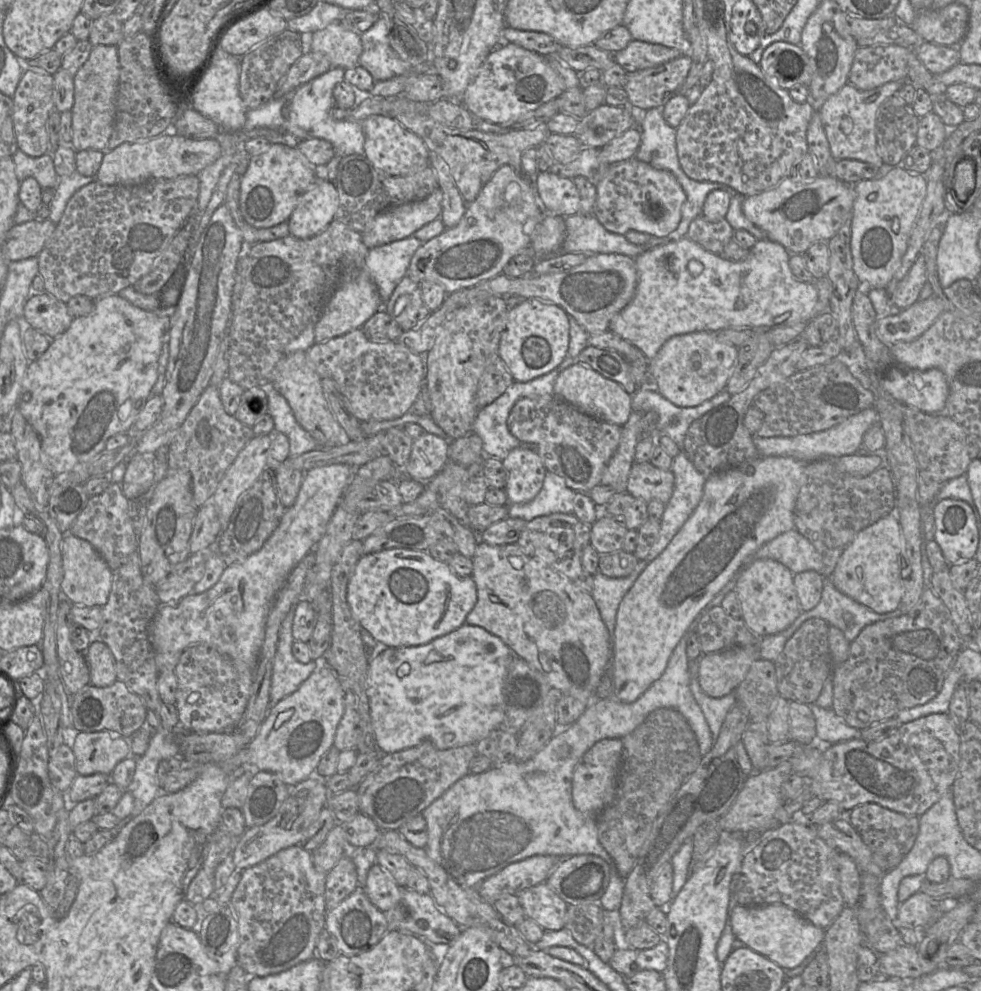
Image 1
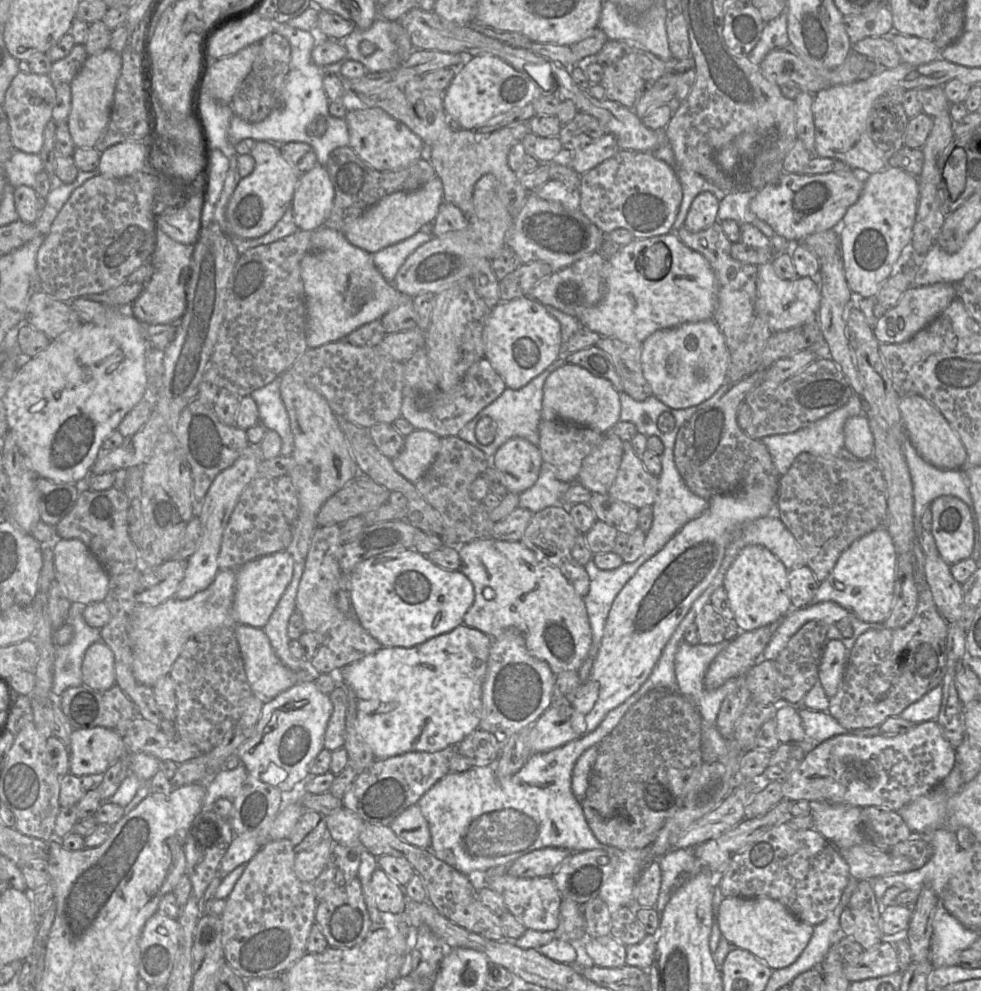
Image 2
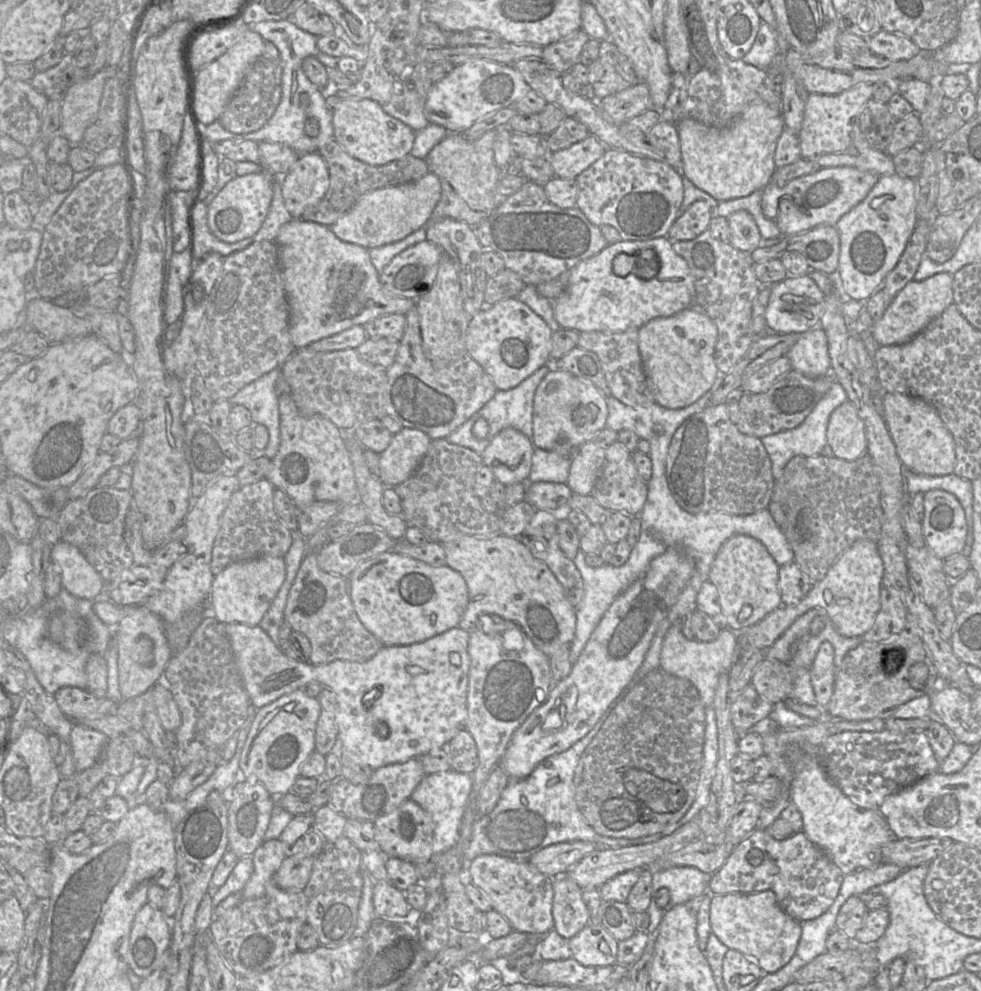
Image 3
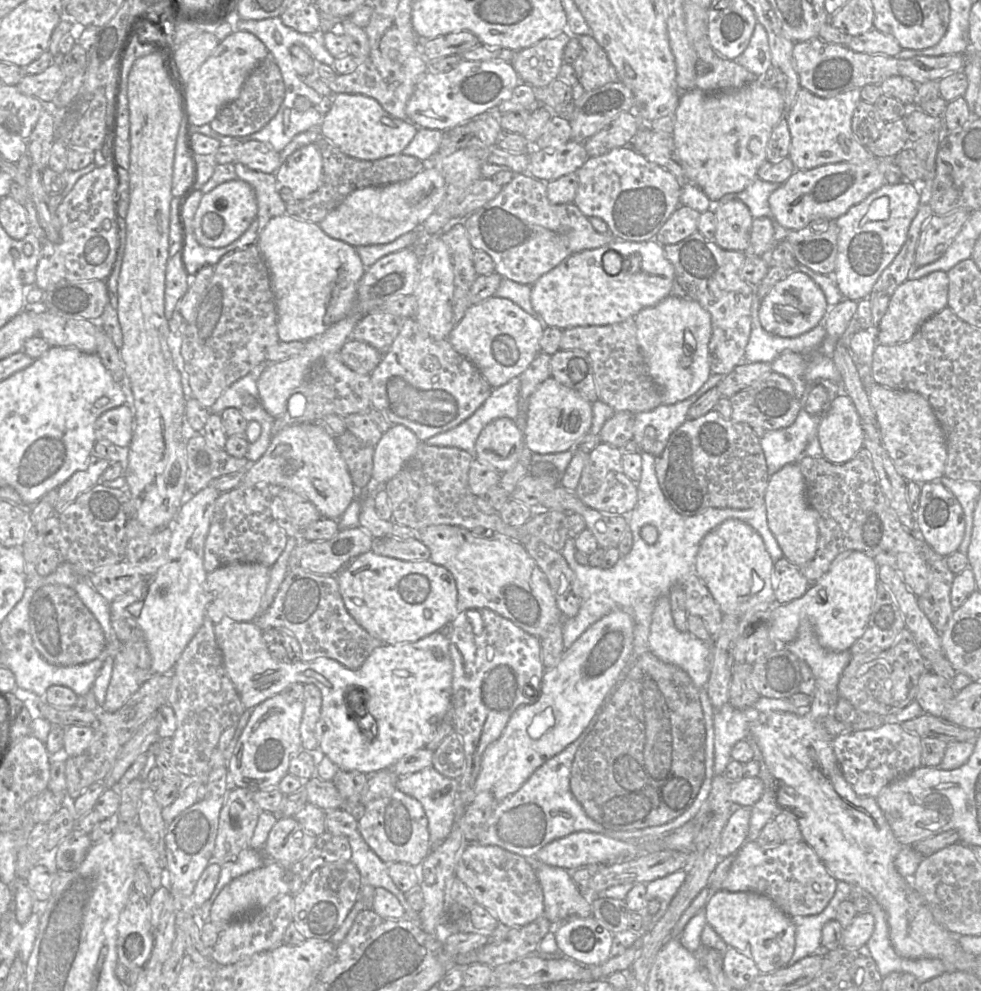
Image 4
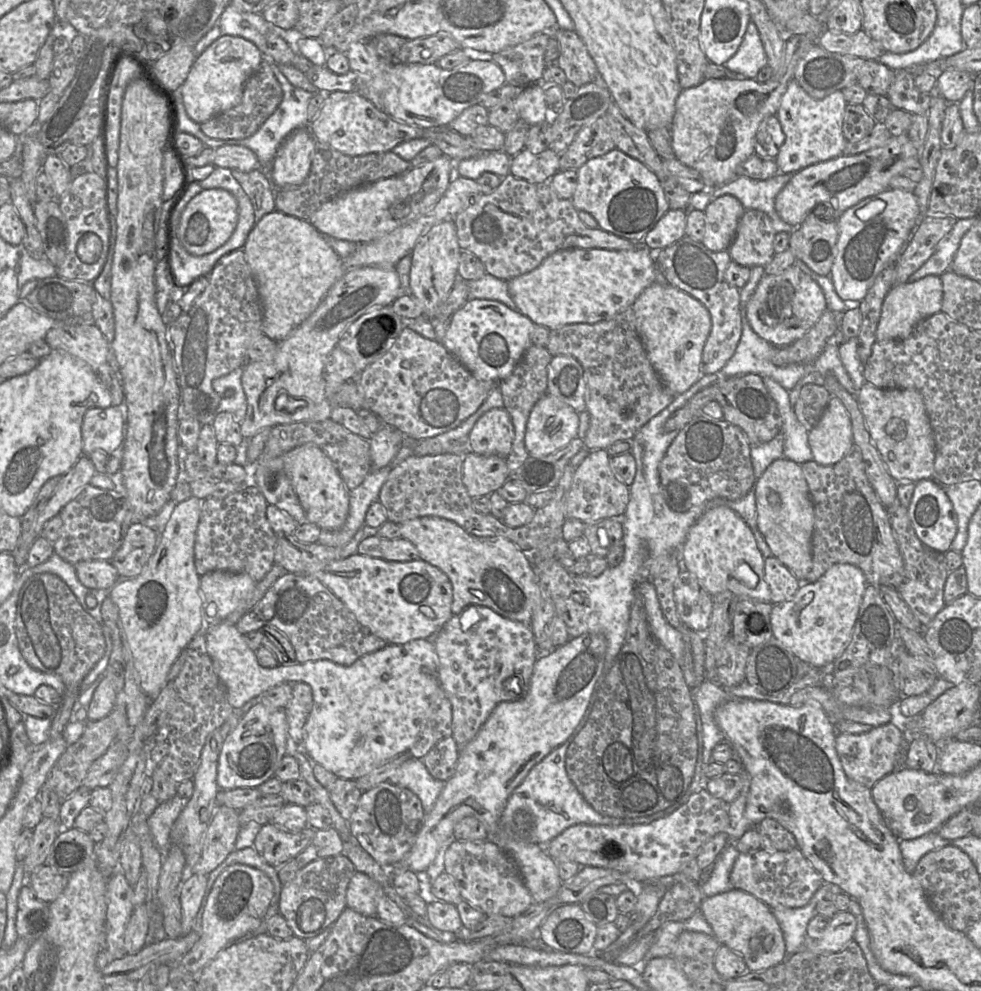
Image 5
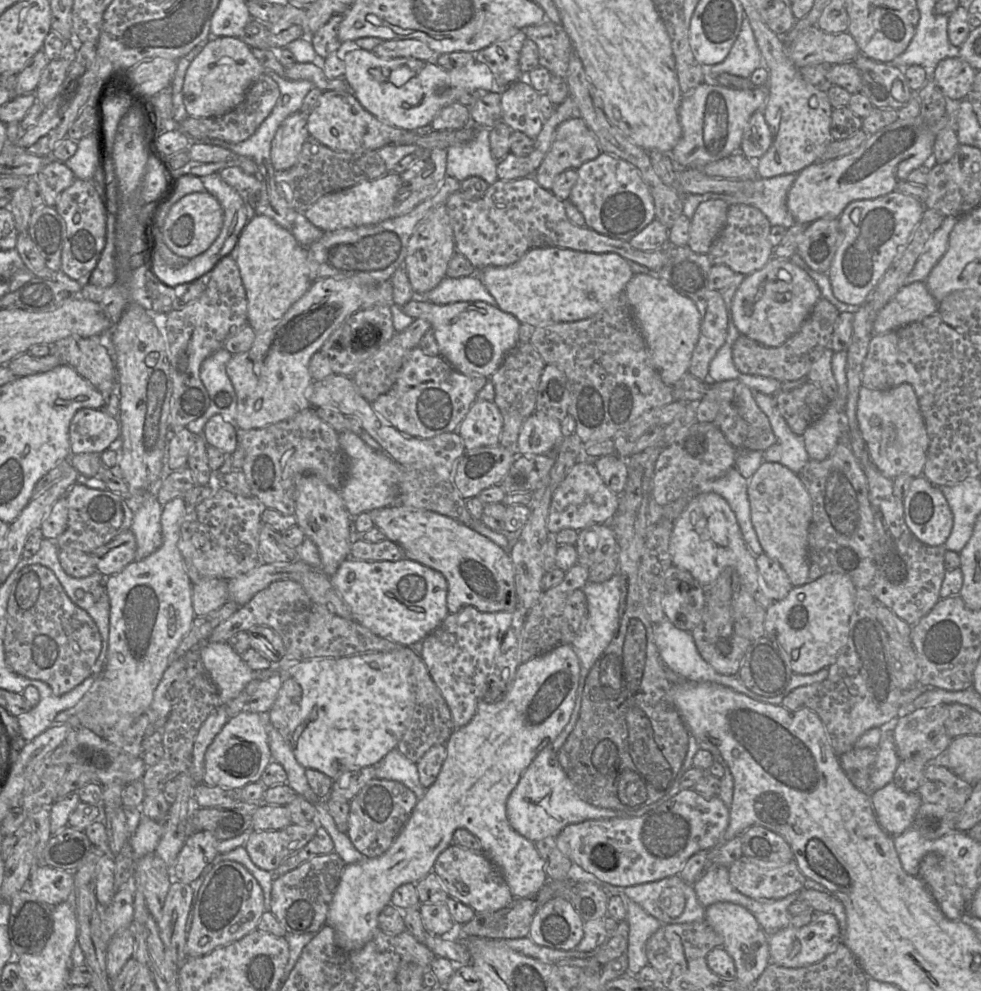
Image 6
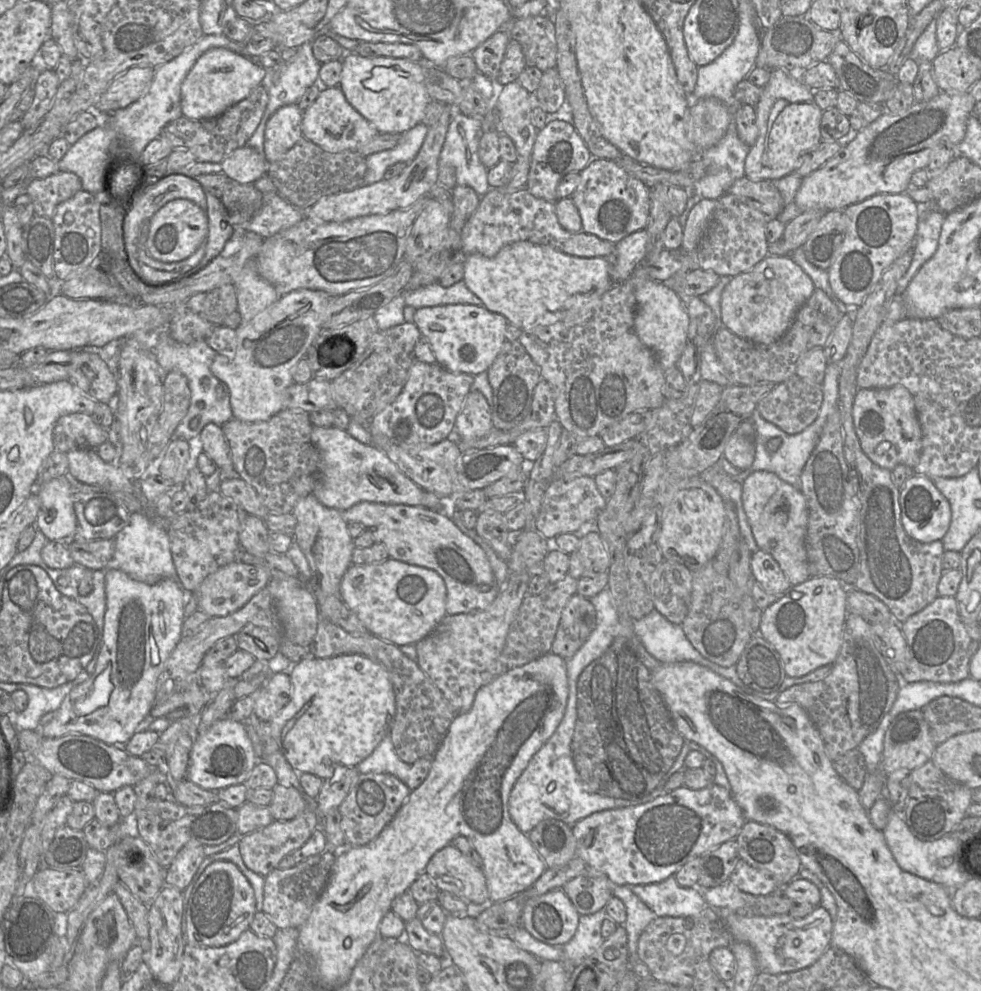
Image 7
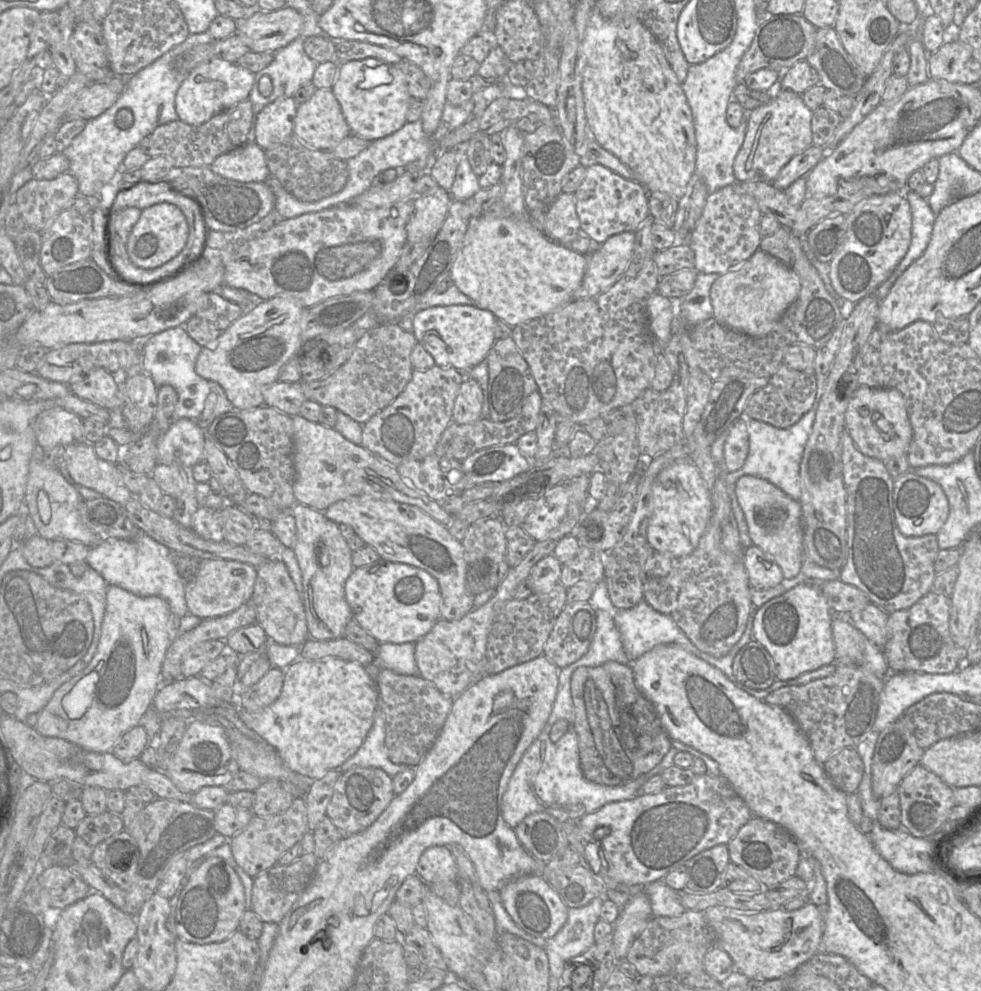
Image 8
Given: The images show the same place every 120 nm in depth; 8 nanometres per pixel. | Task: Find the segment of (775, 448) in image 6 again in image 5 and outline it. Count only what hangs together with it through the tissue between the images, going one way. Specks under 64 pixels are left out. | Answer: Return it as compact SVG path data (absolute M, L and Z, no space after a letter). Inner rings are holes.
M764 377L764 384L777 404L782 418L784 435L783 457L799 465L813 460L813 454L808 444L809 430L800 424L792 411L789 392L778 382L769 377Z

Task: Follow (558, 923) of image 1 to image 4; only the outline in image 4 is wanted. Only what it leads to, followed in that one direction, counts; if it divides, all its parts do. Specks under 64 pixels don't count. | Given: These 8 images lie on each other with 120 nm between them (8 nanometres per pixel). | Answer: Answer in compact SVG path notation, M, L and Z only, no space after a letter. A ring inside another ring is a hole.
M469 843L455 867L458 877L479 904L490 910L498 922L521 927L544 915L544 895L531 860L499 846Z

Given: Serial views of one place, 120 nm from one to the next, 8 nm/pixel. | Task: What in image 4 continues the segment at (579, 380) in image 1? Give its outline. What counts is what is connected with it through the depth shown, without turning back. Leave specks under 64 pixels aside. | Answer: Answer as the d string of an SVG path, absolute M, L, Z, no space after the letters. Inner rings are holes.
M551 376L546 379L530 398L524 428L525 445L536 454L568 451L582 436L589 433L592 423L592 403L576 390L557 382Z

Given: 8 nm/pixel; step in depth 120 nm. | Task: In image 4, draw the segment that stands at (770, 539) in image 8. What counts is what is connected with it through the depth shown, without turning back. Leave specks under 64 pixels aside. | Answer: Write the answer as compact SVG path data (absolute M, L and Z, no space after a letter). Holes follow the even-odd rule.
M798 463L787 464L769 477L764 503L769 529L784 558L799 568L805 566L815 557L818 547L818 513L807 501L806 485Z

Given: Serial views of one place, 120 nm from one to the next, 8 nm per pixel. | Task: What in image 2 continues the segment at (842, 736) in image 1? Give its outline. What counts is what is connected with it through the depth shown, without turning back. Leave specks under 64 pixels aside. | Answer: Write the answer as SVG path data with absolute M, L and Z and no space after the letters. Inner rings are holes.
M799 703L798 713L802 719L806 736L821 743L838 735L873 737L880 734L880 727L846 729L826 711L812 711Z

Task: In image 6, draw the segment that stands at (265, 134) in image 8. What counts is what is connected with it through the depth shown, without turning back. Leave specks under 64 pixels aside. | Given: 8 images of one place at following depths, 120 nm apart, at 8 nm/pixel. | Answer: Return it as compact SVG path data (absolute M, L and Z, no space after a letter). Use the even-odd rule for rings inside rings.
M300 111L281 123L271 145L271 161L275 171L287 170L297 162L309 136L307 116Z

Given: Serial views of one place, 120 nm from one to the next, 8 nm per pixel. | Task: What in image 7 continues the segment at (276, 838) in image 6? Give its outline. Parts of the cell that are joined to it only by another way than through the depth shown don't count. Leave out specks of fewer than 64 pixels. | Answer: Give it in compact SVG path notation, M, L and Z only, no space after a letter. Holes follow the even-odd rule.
M307 806L293 819L273 820L269 825L243 835L237 845L245 865L253 872L265 877L278 867L279 862L286 855L302 847L319 825L320 817Z

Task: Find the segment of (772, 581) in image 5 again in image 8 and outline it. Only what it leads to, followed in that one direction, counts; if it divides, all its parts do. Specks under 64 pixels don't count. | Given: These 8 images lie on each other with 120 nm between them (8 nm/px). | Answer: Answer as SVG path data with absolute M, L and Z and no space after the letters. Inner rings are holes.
M754 544L744 549L743 563L752 589L772 588L784 580L779 565Z

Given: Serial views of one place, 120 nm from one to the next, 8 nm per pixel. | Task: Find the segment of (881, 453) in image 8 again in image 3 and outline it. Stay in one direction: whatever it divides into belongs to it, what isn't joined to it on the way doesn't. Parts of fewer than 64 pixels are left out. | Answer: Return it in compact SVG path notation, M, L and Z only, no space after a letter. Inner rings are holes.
M884 392L882 417L905 469L926 476L946 476L956 467L955 441L936 409L925 400L901 393Z

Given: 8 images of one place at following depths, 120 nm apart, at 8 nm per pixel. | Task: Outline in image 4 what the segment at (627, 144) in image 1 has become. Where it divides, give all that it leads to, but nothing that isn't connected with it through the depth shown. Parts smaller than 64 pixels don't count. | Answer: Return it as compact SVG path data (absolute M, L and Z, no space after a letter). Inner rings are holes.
M570 140L556 148L531 148L528 173L541 181L548 182L576 172L588 160L584 142Z

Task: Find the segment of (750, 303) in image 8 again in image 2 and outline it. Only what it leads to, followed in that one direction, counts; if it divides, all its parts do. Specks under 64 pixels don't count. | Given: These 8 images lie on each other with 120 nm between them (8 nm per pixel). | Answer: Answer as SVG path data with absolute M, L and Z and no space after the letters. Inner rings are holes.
M772 262L758 266L755 314L765 318L772 332L781 332L818 320L820 286L811 277L779 278Z

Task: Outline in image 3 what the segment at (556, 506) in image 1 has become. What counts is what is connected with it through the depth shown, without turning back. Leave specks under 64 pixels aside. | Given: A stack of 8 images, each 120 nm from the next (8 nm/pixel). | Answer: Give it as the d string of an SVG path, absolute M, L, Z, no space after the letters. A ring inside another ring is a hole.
M534 449L528 479L523 481L525 493L533 482L546 481L566 483L572 457L565 457L551 450Z

